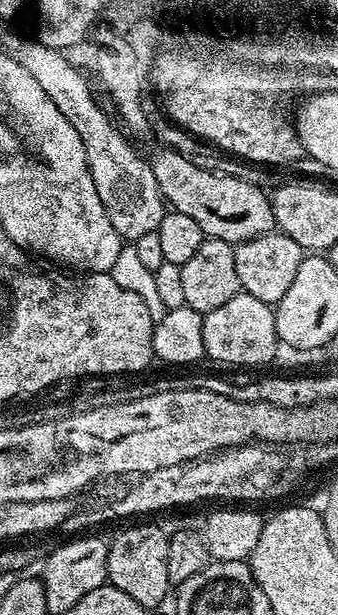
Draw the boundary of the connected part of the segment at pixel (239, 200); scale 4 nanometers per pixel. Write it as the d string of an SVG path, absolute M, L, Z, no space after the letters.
M170 149L151 157L150 164L162 199L173 210L187 213L192 221L196 221L203 236L237 245L275 230L271 198L250 182L200 169L191 158L185 159L182 154Z

